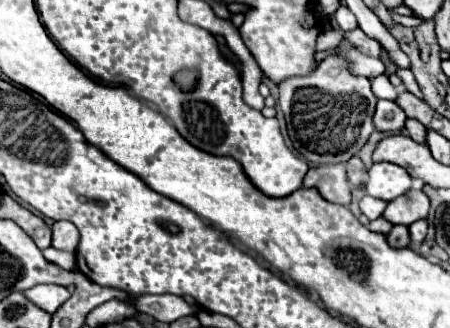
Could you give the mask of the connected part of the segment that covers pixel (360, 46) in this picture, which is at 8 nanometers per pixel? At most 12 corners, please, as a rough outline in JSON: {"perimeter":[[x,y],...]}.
{"perimeter":[[360,27],[348,31],[350,39],[362,55],[380,57],[380,45]]}

